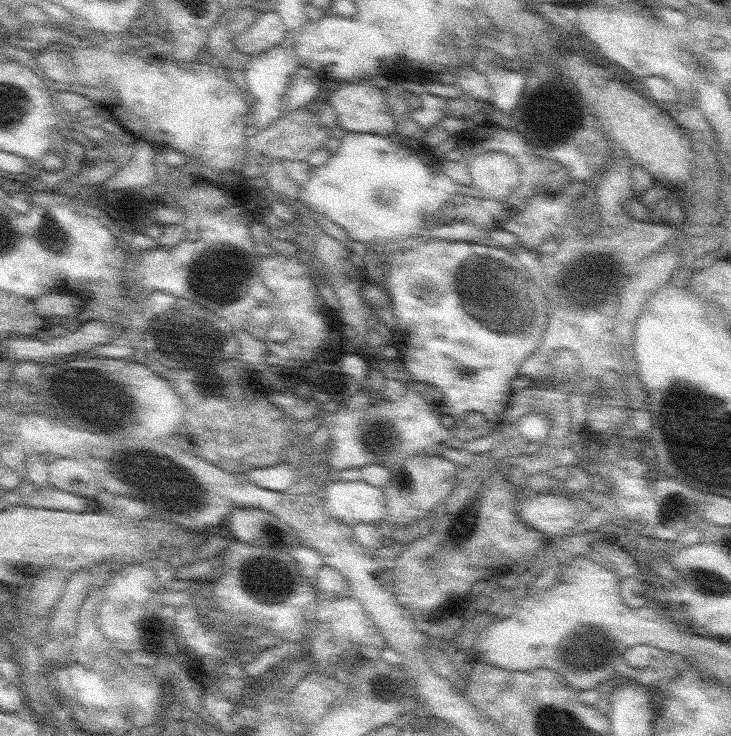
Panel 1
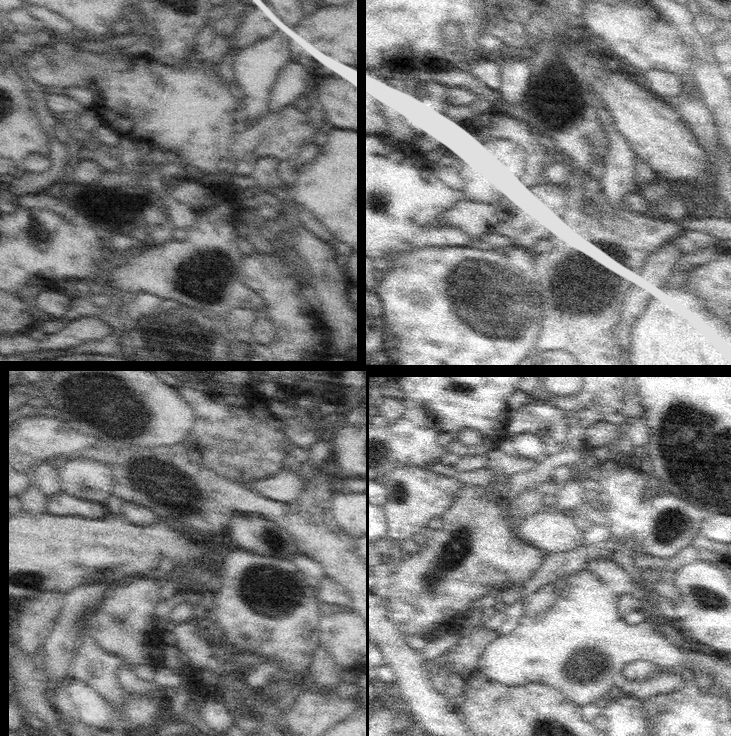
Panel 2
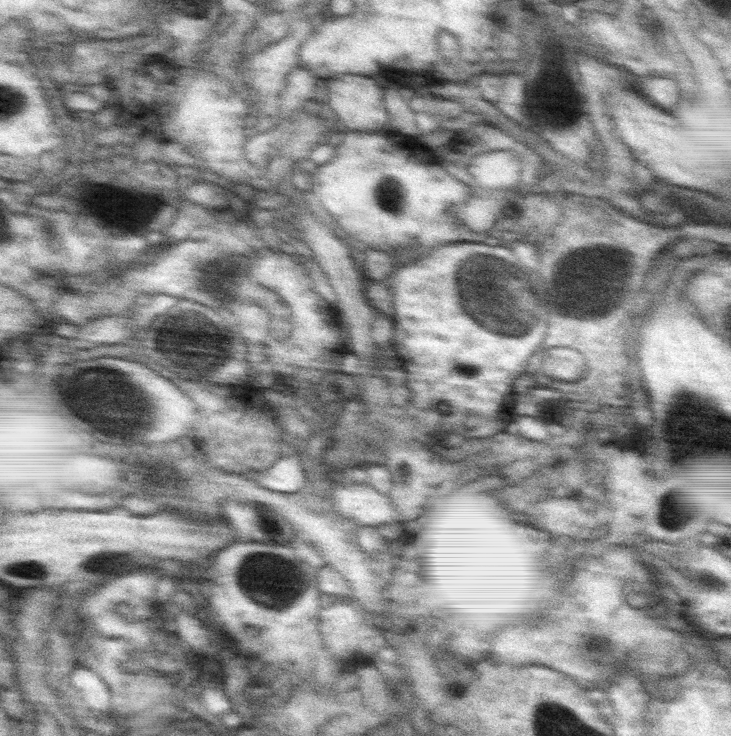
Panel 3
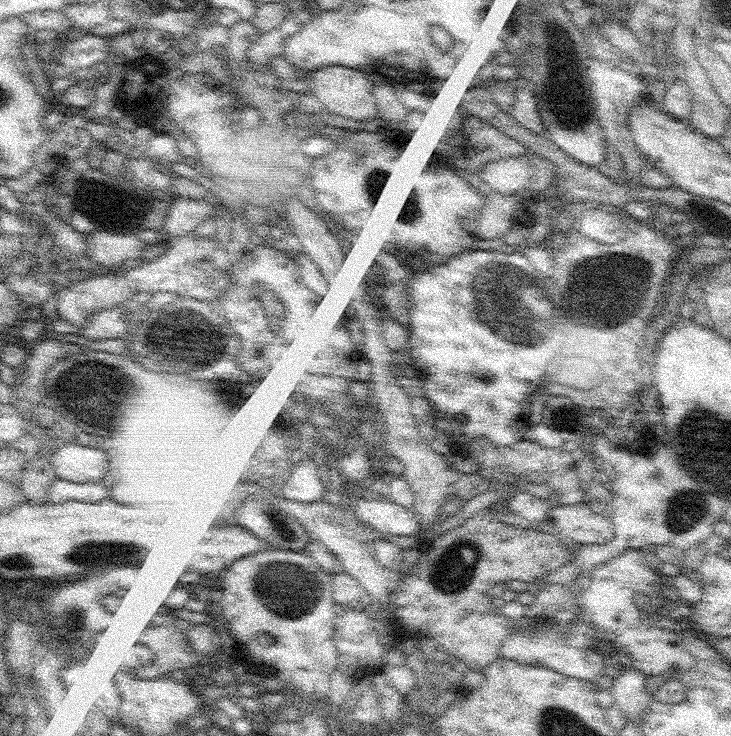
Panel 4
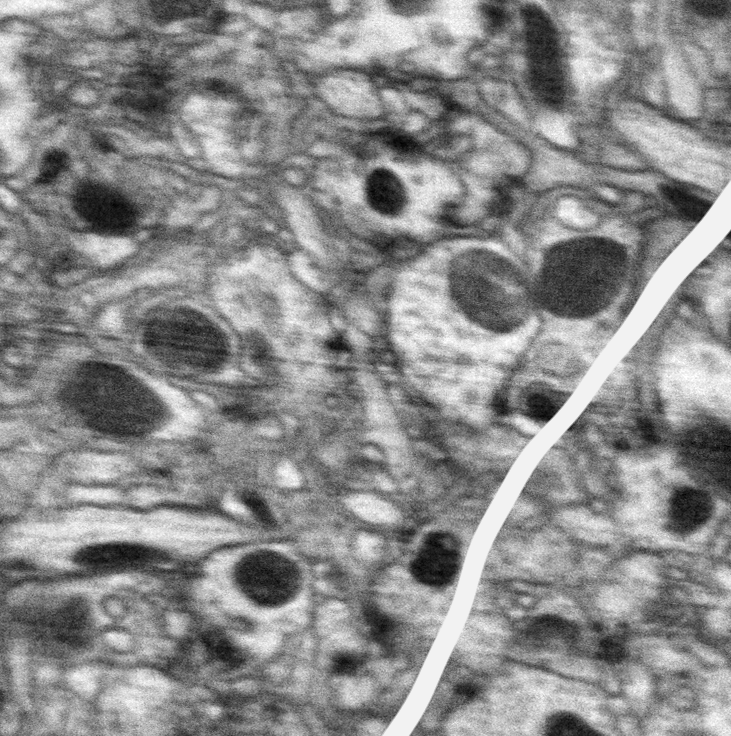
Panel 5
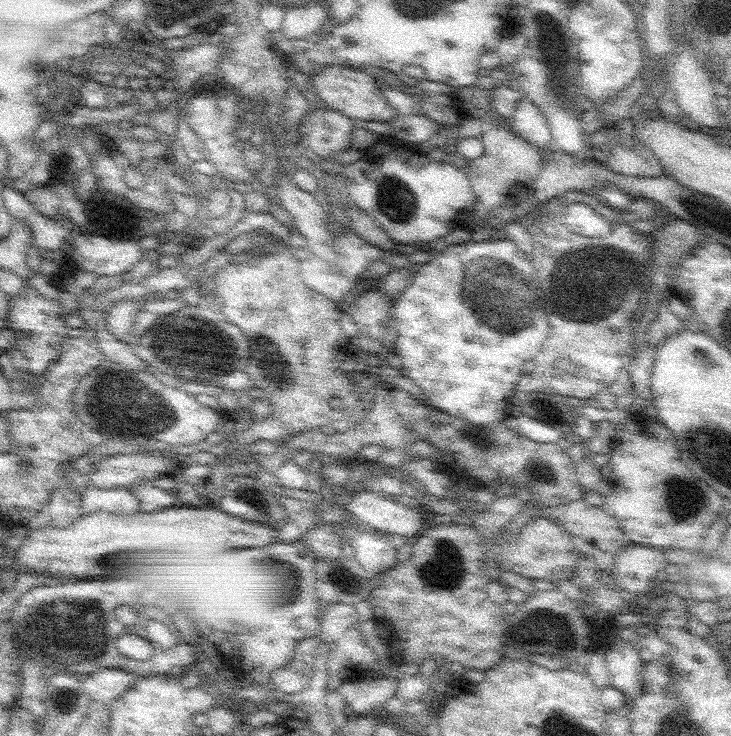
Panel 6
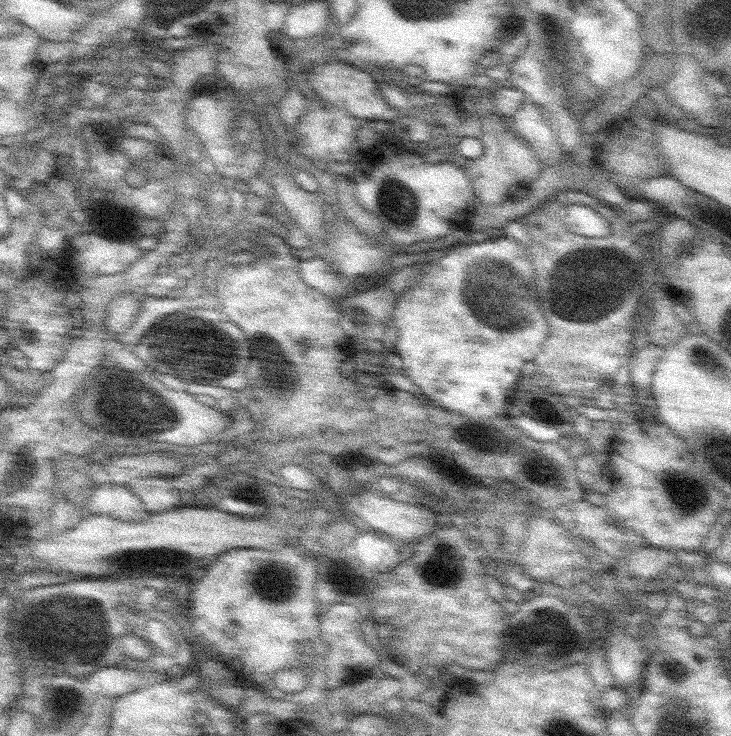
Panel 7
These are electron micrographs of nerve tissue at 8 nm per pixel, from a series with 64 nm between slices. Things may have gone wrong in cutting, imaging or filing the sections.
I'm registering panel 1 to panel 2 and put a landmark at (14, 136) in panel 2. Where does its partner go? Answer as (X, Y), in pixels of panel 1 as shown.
(30, 135)

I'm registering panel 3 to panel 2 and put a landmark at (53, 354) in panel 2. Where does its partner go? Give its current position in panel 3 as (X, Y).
(64, 359)

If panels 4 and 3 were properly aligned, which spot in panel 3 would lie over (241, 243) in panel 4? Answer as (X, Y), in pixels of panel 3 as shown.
(246, 246)

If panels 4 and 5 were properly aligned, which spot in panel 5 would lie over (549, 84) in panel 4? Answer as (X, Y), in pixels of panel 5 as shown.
(529, 72)

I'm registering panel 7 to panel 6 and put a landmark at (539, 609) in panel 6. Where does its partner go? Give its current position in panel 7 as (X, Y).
(539, 609)

